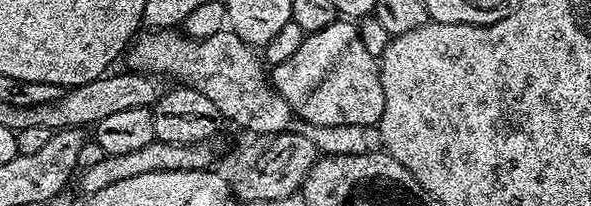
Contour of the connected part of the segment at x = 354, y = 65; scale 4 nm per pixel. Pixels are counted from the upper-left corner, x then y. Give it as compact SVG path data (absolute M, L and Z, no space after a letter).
M339 18L331 26L323 26L323 30L308 33L303 46L299 46L287 62L272 65L271 83L296 116L315 126L376 126L381 121L383 82L379 60L363 46L358 25L348 19Z

